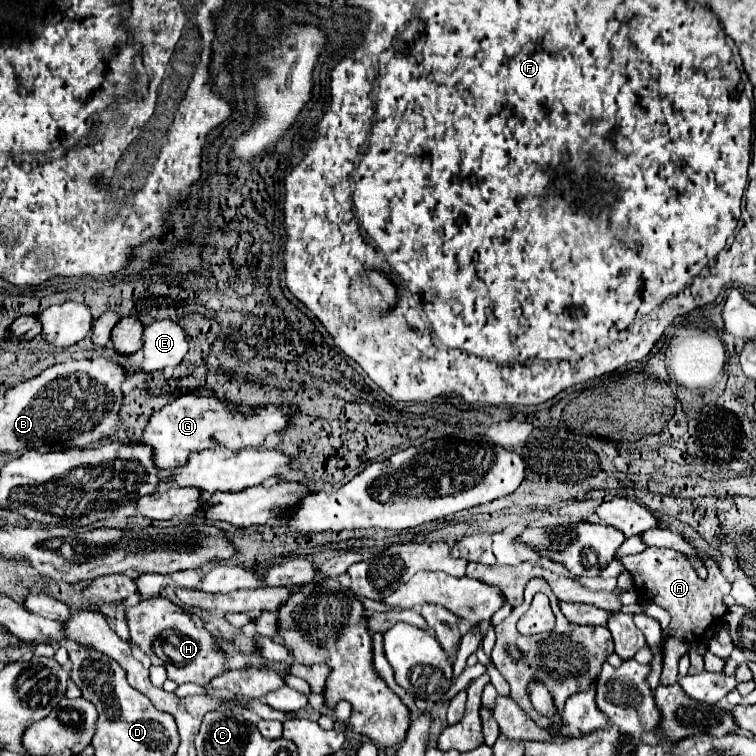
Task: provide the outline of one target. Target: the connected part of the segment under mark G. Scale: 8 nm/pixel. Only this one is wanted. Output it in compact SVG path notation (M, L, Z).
M202 390L202 396L198 392L188 392L152 414L140 442L146 442L154 448L156 466L160 470L172 470L188 464L192 452L202 452L216 444L230 448L264 446L268 438L276 438L286 432L294 414L296 406L290 402L238 408L218 398L212 390Z

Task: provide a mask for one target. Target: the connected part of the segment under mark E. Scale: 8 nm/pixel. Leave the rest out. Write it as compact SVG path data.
M174 320L152 322L144 332L142 370L156 372L166 366L176 366L188 352L188 334Z

